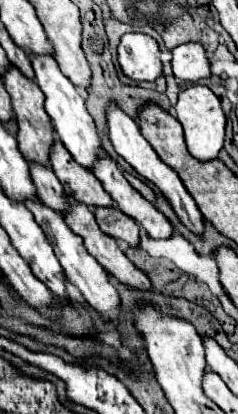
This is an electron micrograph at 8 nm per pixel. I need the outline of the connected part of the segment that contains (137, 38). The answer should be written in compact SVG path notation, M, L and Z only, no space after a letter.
M125 33L119 43L119 65L135 81L155 81L163 73L159 43L145 33Z

